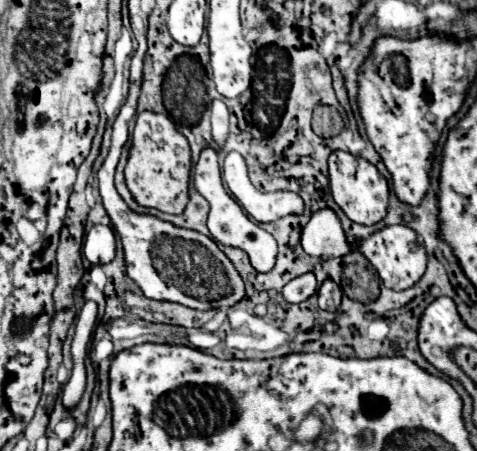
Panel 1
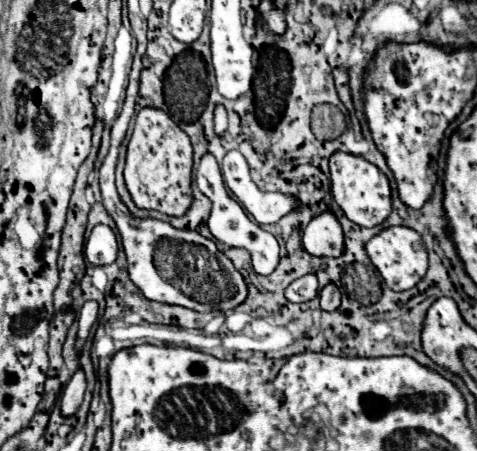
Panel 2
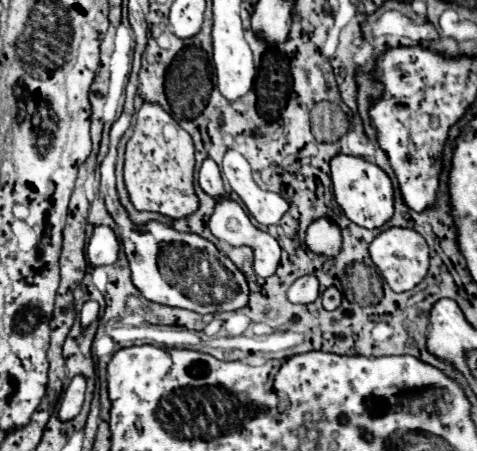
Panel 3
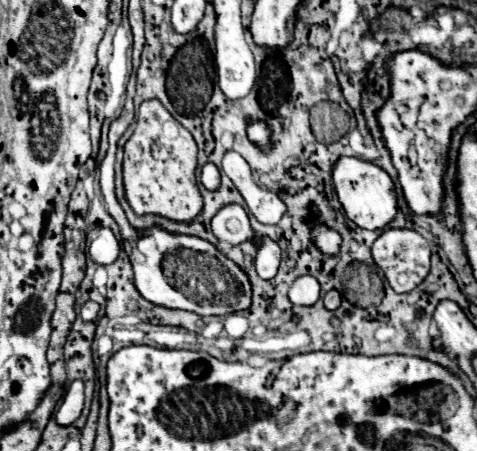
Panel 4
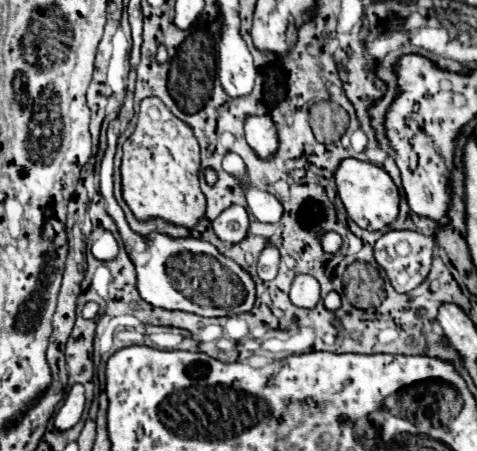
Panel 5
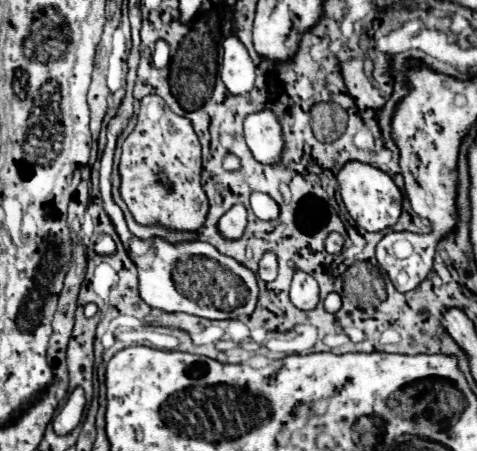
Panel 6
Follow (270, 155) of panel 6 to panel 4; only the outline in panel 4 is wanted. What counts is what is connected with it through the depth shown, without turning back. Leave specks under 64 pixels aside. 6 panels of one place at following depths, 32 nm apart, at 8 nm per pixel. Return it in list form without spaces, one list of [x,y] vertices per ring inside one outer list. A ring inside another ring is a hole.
[[[250,120],[246,132],[248,132],[248,140],[254,146],[258,146],[262,152],[266,152],[268,148],[272,148],[272,144],[274,144],[272,130],[270,130],[270,126],[264,120]]]

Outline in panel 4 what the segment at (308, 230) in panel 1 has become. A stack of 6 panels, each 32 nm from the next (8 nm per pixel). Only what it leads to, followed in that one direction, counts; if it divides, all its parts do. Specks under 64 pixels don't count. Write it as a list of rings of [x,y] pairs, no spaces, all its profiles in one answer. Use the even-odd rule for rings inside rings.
[[[314,228],[312,236],[316,236],[316,246],[324,254],[336,254],[342,242],[340,234],[336,230],[330,230],[330,228]]]

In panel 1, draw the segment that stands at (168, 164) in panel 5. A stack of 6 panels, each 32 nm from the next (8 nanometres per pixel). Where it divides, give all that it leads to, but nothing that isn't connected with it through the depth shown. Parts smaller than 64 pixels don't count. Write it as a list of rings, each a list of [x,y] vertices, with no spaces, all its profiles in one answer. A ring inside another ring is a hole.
[[[150,110],[140,112],[128,152],[128,164],[124,168],[126,184],[134,200],[144,208],[156,208],[166,214],[182,214],[190,200],[190,170],[190,144],[186,136],[180,134],[176,124],[166,114]]]

